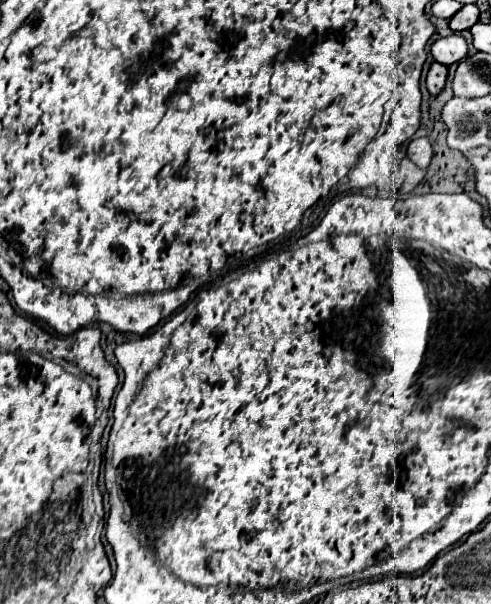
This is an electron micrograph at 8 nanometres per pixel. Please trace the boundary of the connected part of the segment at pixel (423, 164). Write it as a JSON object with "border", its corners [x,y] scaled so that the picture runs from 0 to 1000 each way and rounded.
{"border":[[[847,228],[831,238],[827,245],[827,258],[851,275],[851,278],[872,278],[876,265],[880,265],[880,242],[872,235],[872,228]]]}

